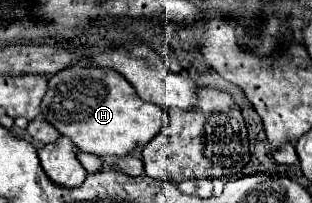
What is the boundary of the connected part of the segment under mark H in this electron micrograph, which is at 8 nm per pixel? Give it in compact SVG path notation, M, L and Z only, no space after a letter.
M69 67L55 73L49 79L49 123L65 137L73 141L79 151L93 153L99 157L107 155L127 155L139 145L149 143L167 123L167 113L155 103L141 101L135 89L113 69L97 69L97 67Z

